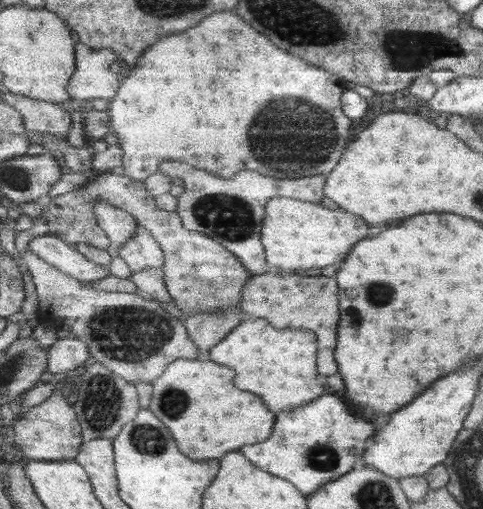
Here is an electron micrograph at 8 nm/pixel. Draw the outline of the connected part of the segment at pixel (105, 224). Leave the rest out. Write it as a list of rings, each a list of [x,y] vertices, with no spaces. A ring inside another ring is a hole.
[[[97,201],[94,204],[94,213],[99,226],[115,247],[124,245],[137,232],[138,220],[130,212],[114,204]]]

